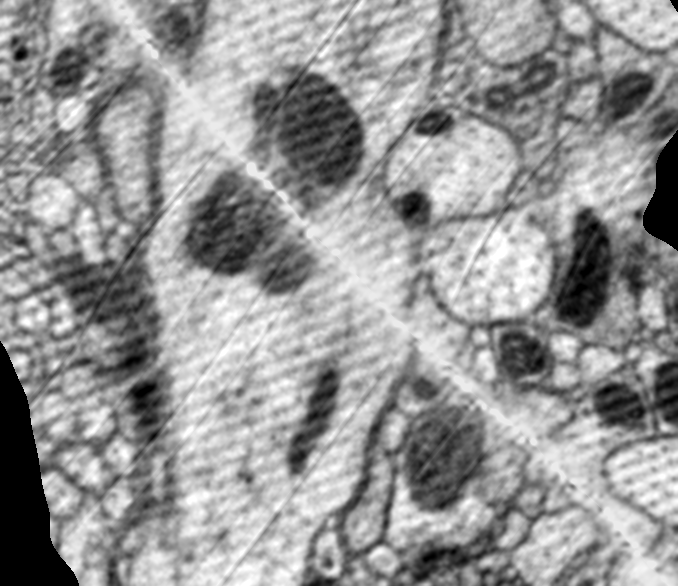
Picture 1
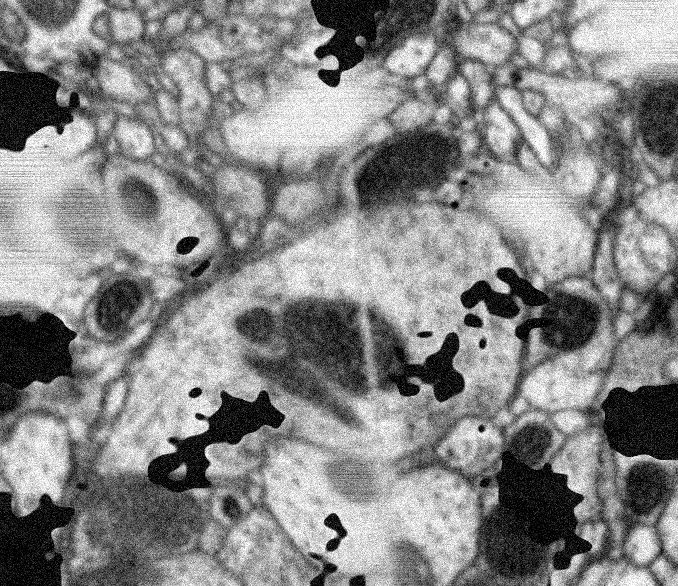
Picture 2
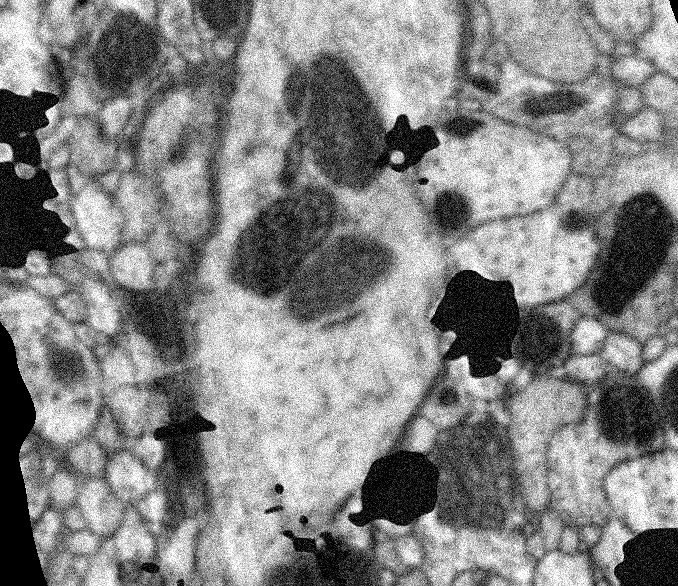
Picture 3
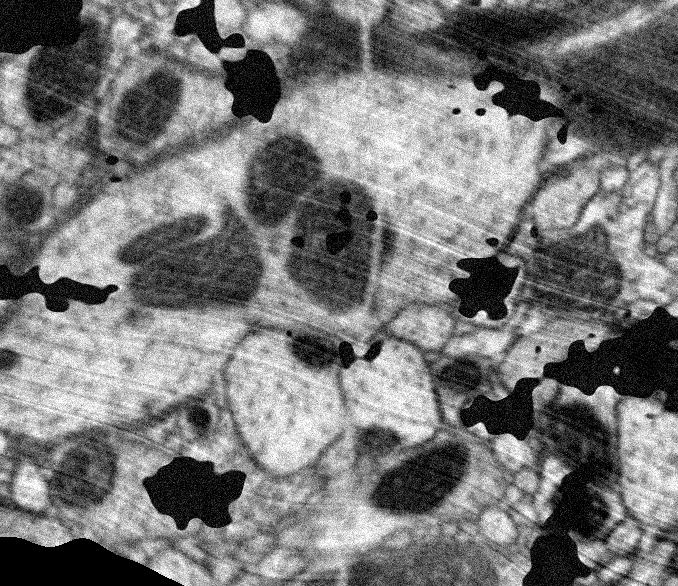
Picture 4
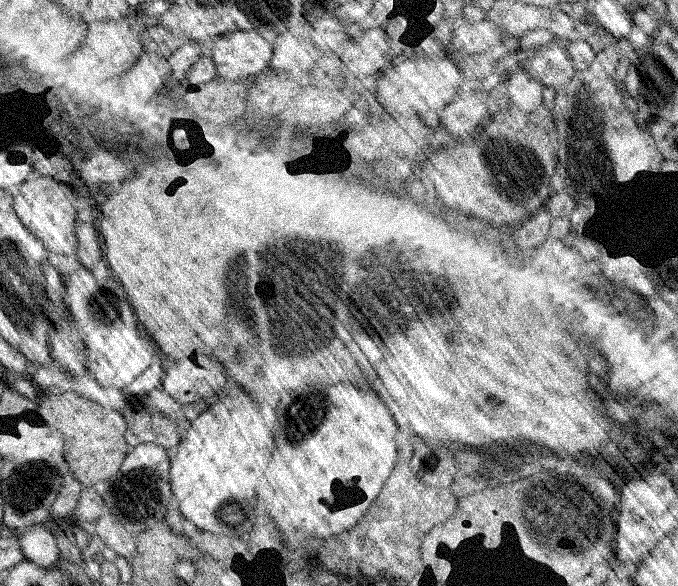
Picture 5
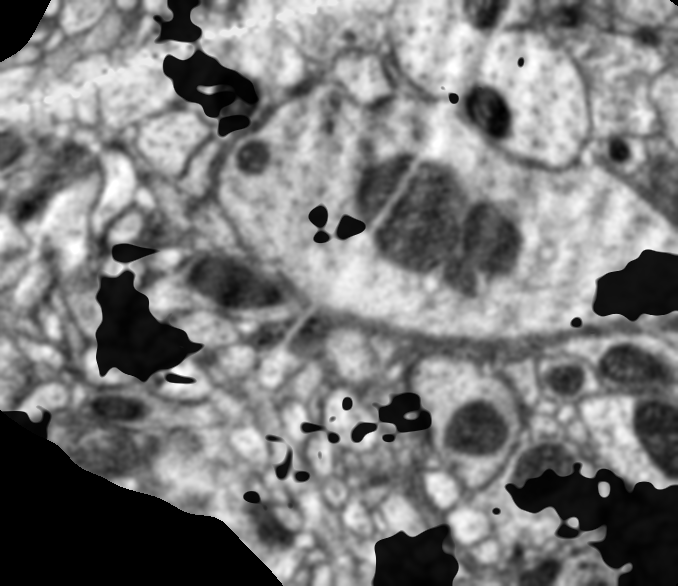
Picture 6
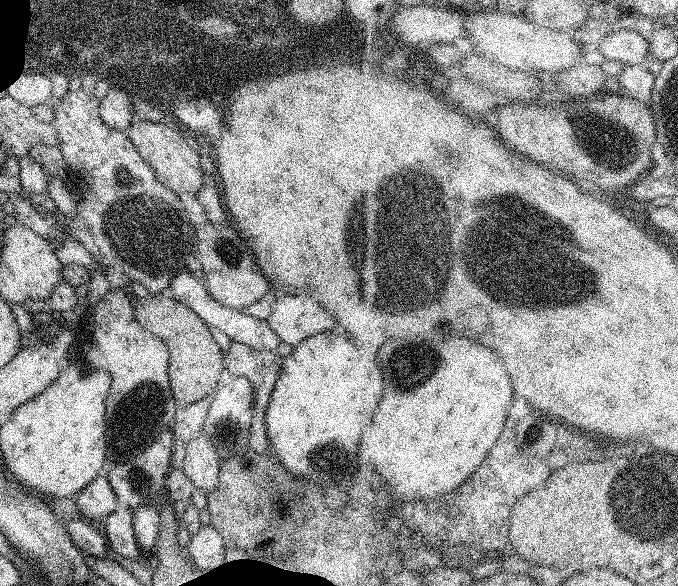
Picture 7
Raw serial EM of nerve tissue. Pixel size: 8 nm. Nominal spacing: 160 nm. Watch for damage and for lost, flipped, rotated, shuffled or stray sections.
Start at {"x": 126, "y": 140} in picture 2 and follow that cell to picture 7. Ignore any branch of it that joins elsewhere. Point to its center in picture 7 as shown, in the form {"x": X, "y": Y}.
{"x": 637, "y": 83}

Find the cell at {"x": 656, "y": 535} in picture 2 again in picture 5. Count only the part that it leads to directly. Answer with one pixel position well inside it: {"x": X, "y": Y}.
{"x": 37, "y": 543}

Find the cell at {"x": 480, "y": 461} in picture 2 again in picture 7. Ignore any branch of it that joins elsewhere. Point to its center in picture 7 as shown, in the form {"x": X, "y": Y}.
{"x": 294, "y": 318}

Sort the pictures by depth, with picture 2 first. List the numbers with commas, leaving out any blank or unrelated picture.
2, 6, 5, 7, 4, 3, 1

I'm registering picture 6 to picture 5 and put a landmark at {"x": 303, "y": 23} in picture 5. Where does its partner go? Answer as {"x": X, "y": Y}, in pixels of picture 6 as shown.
{"x": 228, "y": 438}

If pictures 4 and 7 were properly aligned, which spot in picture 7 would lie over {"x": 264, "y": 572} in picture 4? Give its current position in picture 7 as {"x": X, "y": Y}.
{"x": 435, "y": 585}

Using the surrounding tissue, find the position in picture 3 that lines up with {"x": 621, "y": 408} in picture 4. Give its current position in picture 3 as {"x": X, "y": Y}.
{"x": 613, "y": 480}

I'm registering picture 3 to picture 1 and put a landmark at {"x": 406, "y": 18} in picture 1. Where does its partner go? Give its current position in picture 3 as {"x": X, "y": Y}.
{"x": 431, "y": 11}

